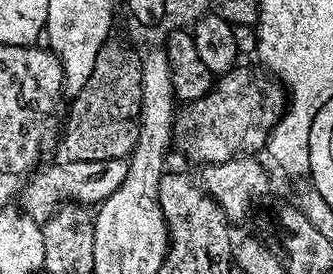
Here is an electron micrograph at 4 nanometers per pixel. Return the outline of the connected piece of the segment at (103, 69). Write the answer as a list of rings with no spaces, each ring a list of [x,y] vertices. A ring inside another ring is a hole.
[[[110,40],[101,46],[91,77],[71,99],[63,142],[56,159],[65,163],[126,159],[138,140],[142,104],[140,57],[129,47]]]

